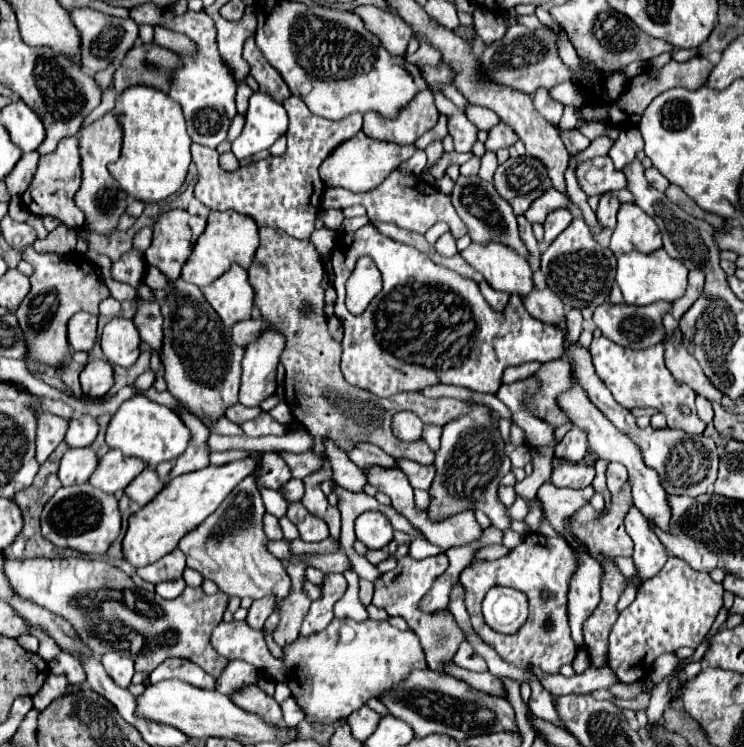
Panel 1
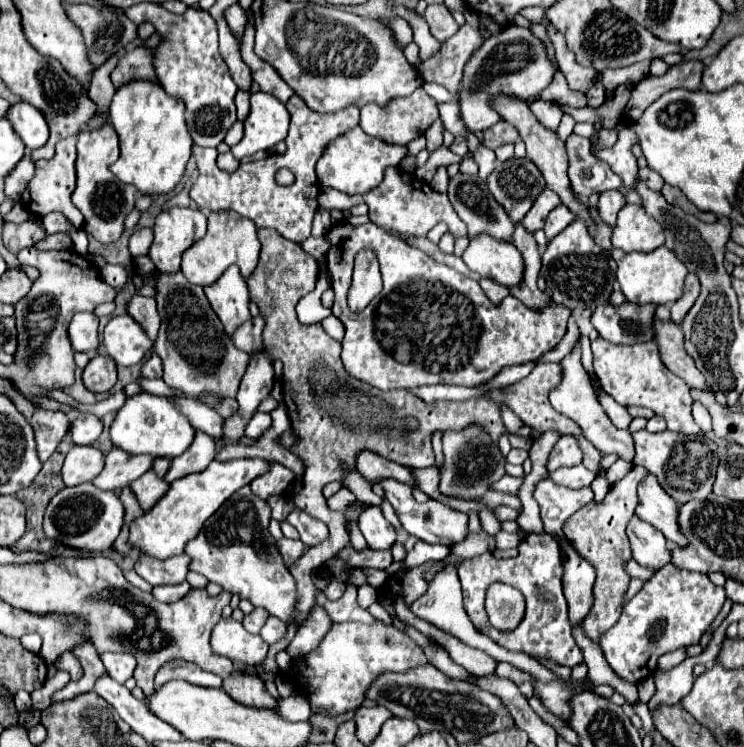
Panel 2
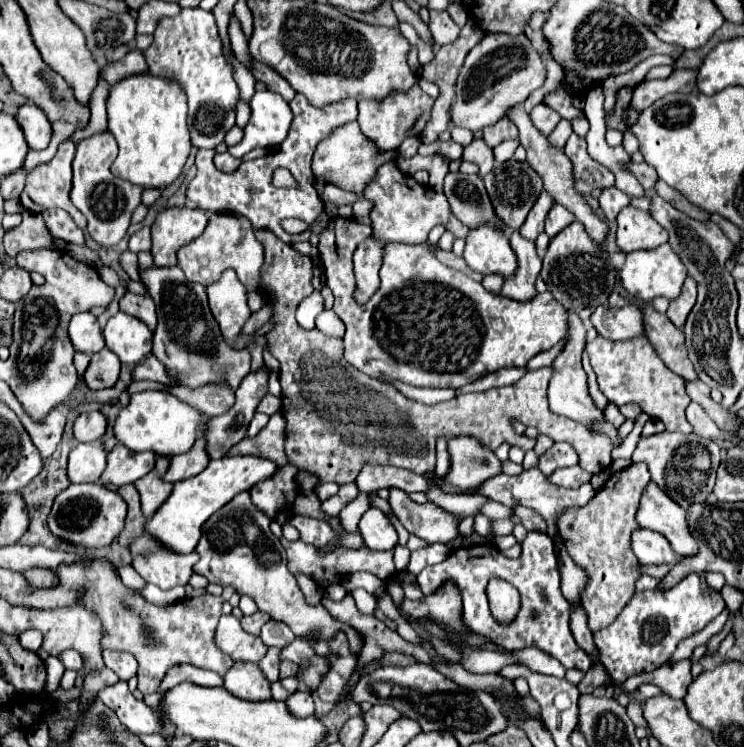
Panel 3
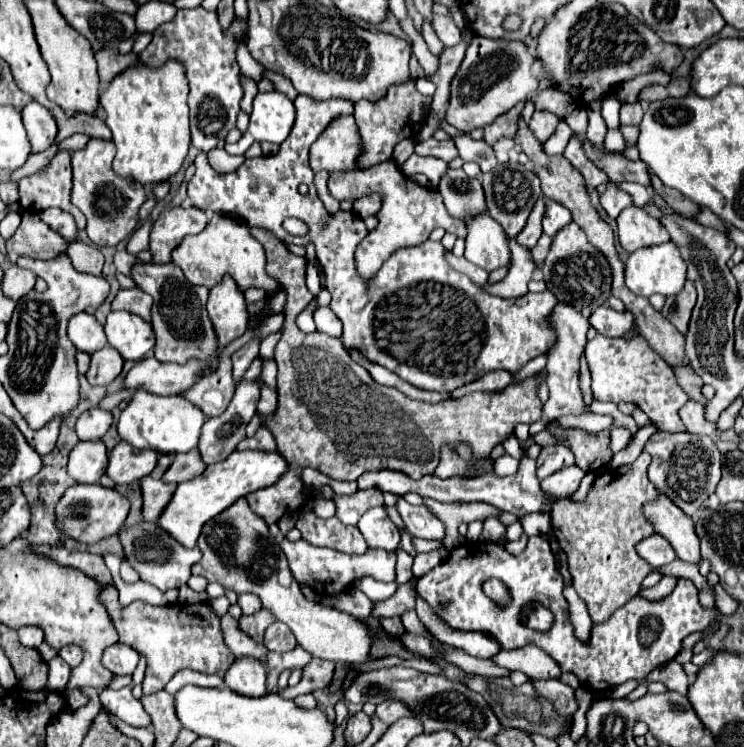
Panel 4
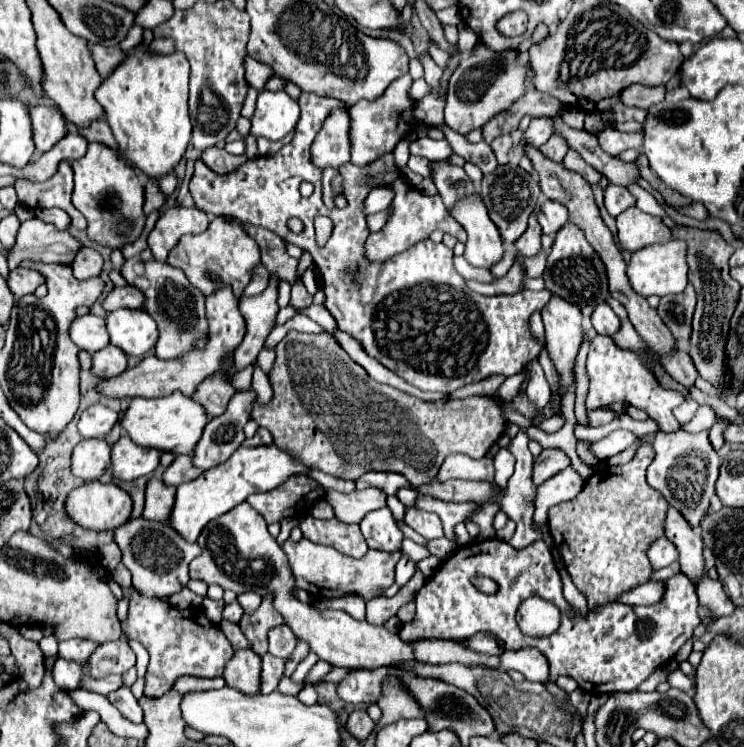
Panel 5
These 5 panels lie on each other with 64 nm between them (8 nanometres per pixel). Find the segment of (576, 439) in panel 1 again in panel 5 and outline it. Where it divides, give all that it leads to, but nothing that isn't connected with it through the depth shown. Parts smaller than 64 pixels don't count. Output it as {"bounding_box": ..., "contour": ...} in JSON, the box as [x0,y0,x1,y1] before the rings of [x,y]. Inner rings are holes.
{"bounding_box":[534,448,570,486],"contour":[[[552,448],[552,450],[542,450],[540,456],[534,462],[534,484],[540,486],[544,480],[552,478],[554,474],[558,474],[560,470],[570,466],[570,458],[566,456],[564,450]]]}

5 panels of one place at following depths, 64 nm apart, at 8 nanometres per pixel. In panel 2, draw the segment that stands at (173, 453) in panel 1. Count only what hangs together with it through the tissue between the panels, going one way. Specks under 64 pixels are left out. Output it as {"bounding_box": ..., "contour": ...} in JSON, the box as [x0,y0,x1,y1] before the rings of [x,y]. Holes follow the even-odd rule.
{"bounding_box":[110,392,194,458],"contour":[[[140,392],[126,400],[126,404],[116,412],[116,418],[110,428],[110,440],[114,446],[122,448],[128,454],[148,454],[156,458],[176,458],[180,456],[194,438],[194,430],[186,416],[182,416],[166,396],[154,396]]]}

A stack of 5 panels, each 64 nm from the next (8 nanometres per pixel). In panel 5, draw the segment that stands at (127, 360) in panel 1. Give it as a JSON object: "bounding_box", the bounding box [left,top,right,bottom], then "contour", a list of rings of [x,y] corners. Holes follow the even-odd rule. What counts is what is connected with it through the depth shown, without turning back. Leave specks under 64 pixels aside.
{"bounding_box":[106,310,156,356],"contour":[[[114,310],[106,318],[110,342],[128,356],[148,354],[156,340],[156,322],[144,310]]]}

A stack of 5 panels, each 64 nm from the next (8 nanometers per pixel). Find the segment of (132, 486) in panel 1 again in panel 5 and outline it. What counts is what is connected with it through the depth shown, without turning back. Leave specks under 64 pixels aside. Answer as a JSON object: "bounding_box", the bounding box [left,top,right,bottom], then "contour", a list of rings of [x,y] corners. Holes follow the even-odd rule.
{"bounding_box":[144,478,176,522],"contour":[[[150,478],[146,484],[146,506],[144,506],[144,518],[146,520],[158,520],[168,522],[172,500],[174,500],[176,488],[164,484],[158,478]]]}

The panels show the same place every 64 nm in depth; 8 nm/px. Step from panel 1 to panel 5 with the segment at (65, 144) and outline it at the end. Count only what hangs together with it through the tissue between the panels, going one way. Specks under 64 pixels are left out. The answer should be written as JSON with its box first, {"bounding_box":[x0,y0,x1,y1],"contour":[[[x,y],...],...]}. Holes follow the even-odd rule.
{"bounding_box":[14,160,86,230],"contour":[[[62,160],[58,164],[58,170],[54,176],[46,182],[30,182],[30,180],[16,180],[14,184],[18,192],[20,204],[24,204],[30,210],[38,208],[62,208],[70,214],[72,226],[78,230],[86,230],[86,218],[72,206],[70,194],[72,194],[72,166]]]}

